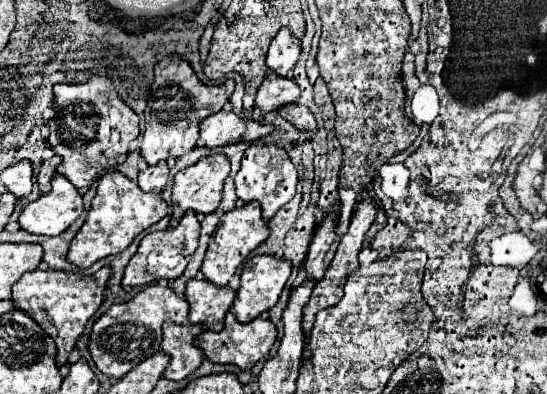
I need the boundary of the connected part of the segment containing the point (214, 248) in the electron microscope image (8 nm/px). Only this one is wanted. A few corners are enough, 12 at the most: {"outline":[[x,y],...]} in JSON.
{"outline":[[258,203],[226,211],[202,261],[204,277],[228,285],[270,235]]}

